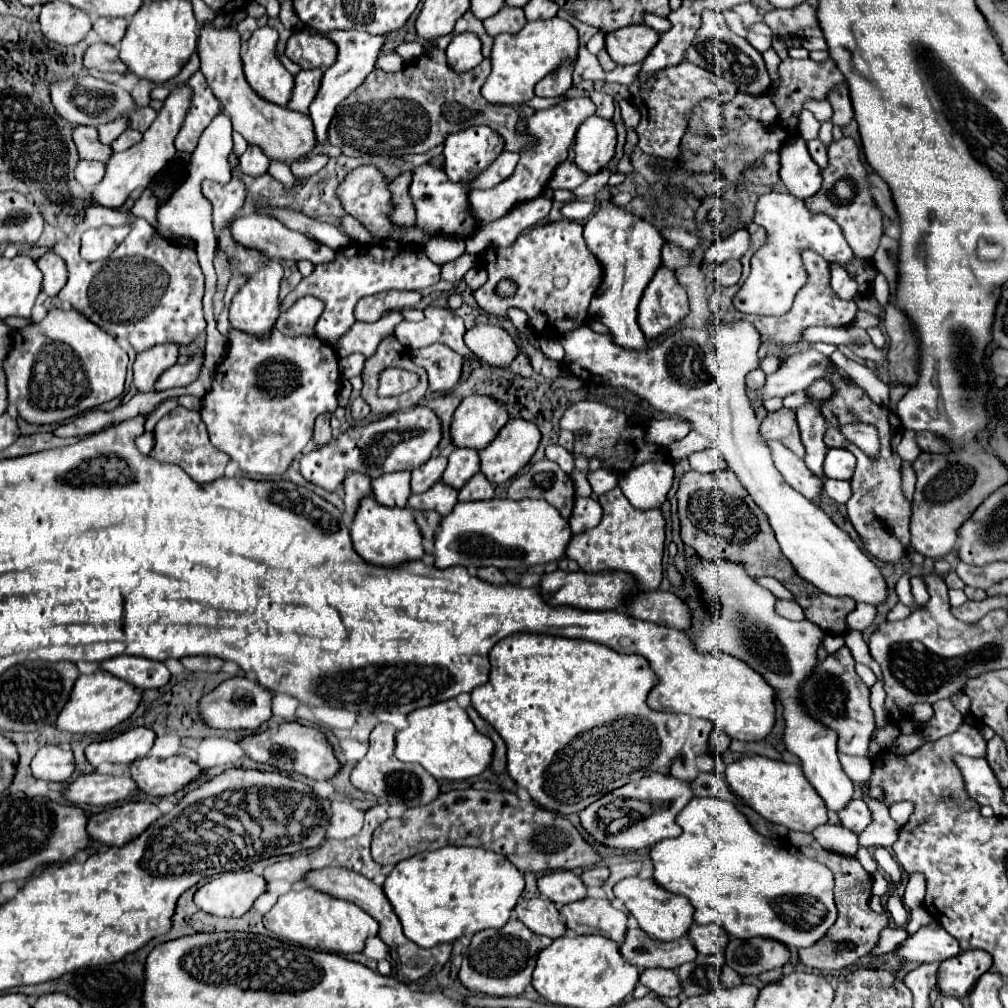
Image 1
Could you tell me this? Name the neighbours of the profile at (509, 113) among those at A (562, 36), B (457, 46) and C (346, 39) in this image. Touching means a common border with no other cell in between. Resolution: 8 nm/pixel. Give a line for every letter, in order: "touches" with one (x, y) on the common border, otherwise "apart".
A: touches (485, 82)
B: touches (454, 69)
C: touches (356, 87)

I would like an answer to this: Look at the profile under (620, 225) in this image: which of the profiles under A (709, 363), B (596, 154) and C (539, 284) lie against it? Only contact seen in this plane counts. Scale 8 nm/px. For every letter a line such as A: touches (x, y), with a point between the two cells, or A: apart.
A: touches (624, 347)
B: apart
C: touches (600, 266)

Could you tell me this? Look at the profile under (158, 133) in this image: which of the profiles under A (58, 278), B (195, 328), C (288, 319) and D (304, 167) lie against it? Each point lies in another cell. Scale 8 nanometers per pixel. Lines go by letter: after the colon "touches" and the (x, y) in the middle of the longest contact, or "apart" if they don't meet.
A: apart
B: touches (104, 207)
C: apart
D: apart

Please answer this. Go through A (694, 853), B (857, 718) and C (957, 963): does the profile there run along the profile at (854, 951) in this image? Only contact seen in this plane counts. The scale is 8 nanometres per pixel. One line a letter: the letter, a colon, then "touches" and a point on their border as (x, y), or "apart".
A: touches (834, 903)
B: apart
C: apart

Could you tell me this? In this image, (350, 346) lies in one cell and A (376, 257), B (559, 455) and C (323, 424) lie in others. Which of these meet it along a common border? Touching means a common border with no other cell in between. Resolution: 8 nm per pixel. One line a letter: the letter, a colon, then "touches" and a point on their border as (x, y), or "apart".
A: touches (344, 333)
B: apart
C: apart

